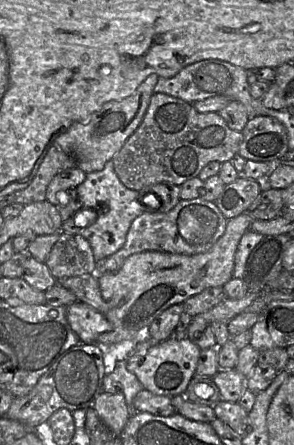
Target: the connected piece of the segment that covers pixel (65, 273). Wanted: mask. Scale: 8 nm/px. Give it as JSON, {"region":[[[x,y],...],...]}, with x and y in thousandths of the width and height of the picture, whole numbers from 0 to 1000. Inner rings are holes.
{"region":[[[204,524],[153,593],[190,629],[320,616],[327,584],[306,546],[265,526]]]}

